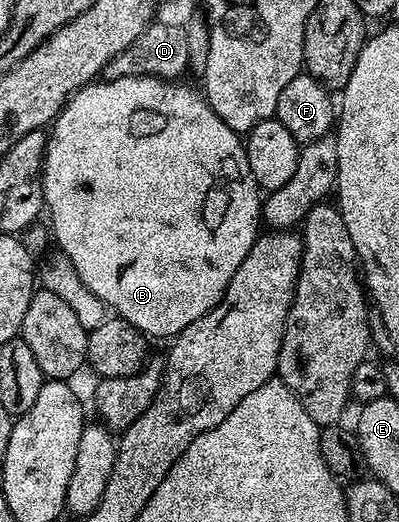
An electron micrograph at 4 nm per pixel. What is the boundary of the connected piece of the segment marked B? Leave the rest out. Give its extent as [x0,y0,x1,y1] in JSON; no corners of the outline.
[41,76,263,338]

